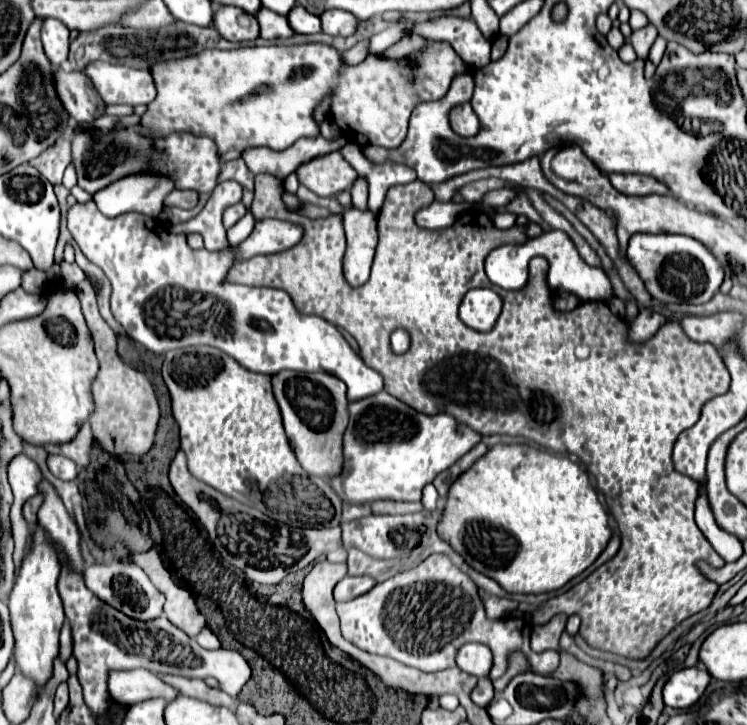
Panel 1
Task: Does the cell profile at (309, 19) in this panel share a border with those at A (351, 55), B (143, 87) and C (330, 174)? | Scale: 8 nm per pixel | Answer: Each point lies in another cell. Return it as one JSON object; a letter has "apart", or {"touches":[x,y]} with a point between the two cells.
{"A":"apart","B":"apart","C":"apart"}

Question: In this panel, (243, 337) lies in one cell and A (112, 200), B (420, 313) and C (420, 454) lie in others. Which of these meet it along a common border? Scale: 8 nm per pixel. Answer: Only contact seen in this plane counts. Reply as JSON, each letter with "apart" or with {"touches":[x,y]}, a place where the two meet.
{"A":{"touches":[121,213]},"B":{"touches":[287,248]},"C":{"touches":[366,397]}}

